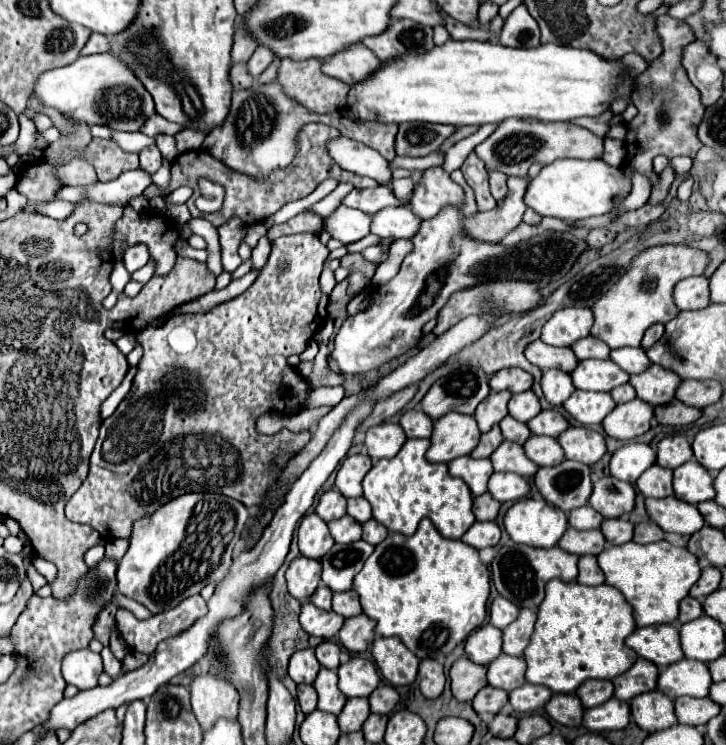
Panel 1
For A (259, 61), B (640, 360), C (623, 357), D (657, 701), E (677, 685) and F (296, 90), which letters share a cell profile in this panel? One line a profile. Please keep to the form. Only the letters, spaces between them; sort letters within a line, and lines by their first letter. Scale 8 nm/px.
A
B C
D
E
F

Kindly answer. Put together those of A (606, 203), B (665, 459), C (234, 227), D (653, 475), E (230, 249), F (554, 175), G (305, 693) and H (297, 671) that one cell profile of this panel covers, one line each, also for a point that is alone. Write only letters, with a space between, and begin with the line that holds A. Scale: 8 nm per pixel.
A F
B
C E
D
G
H

